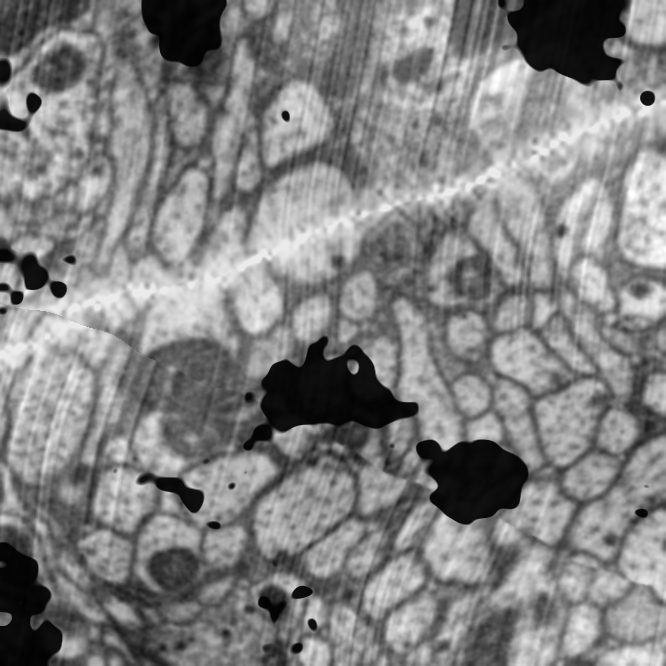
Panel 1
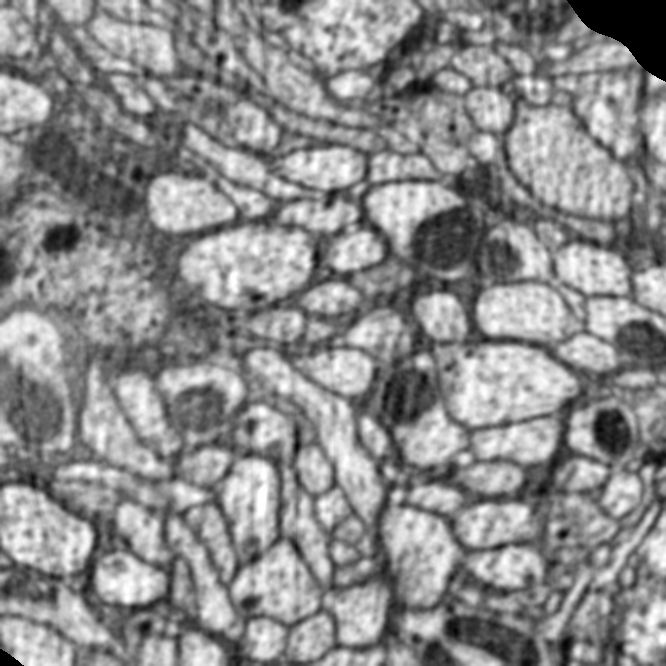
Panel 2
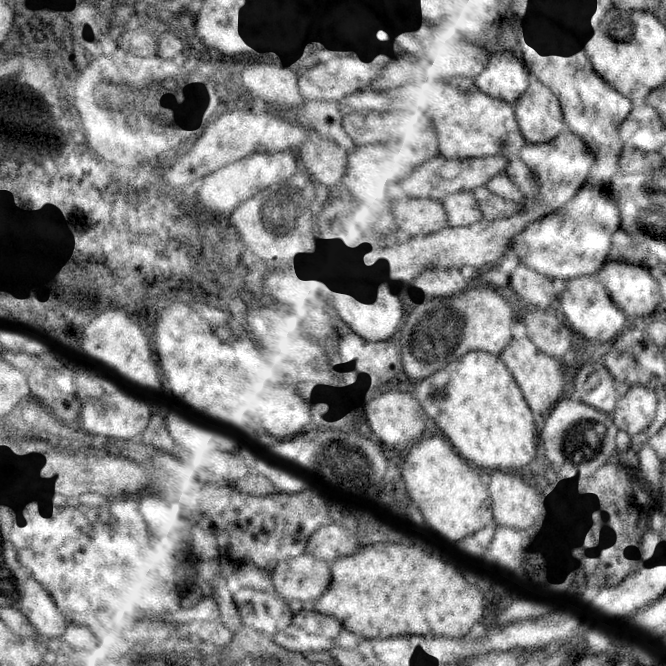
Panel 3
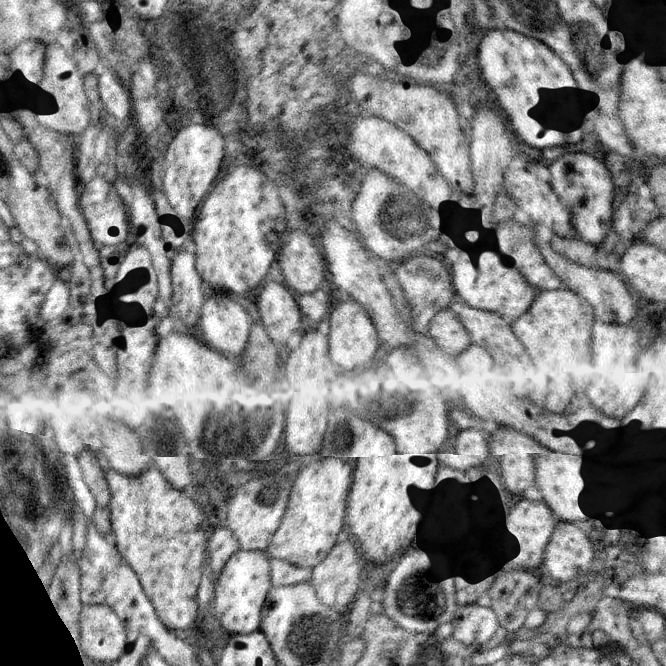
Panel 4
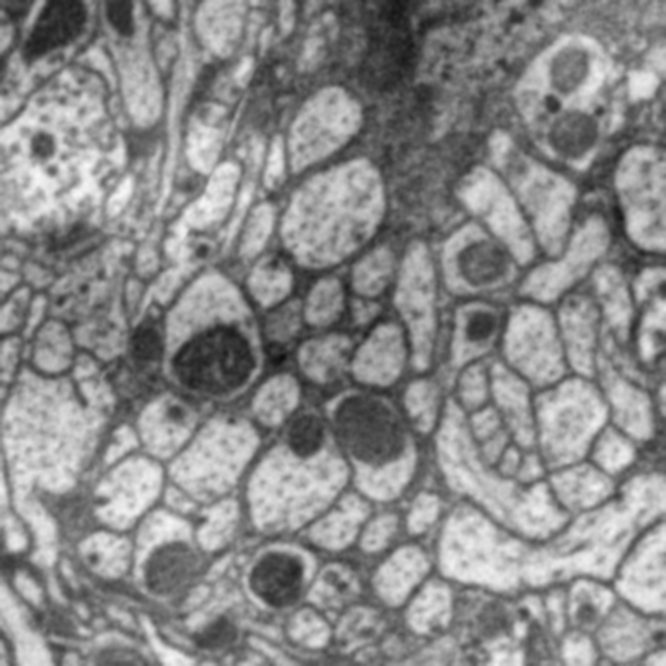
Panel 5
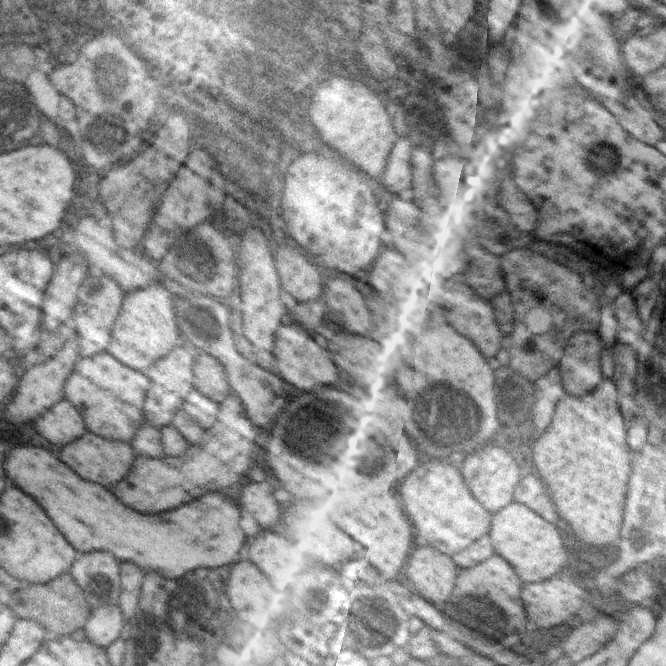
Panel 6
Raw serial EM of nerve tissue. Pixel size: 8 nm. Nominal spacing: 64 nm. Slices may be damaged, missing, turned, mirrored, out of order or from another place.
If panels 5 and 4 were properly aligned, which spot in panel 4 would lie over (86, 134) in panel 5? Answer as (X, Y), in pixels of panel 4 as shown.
(3, 265)

